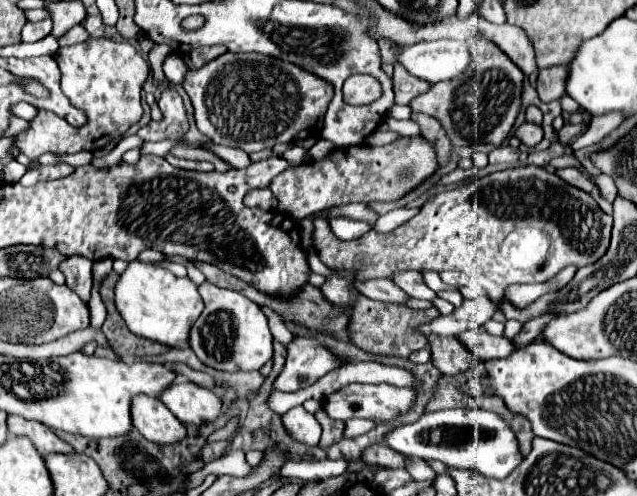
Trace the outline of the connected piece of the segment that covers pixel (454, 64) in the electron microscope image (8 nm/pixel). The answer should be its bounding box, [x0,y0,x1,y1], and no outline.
[398,40,470,84]

